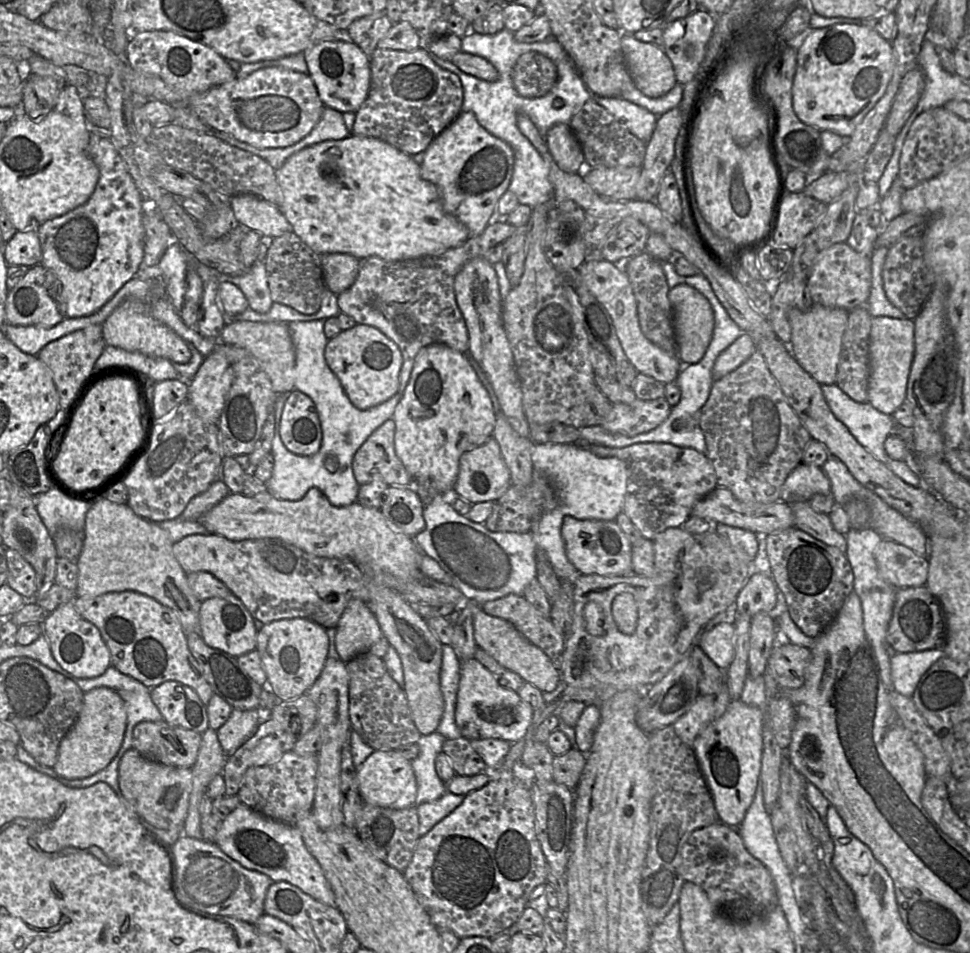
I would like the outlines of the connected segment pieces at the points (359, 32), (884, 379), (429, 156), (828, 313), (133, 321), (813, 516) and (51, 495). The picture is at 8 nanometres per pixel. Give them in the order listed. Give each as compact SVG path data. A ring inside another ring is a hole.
M380 12L356 19L347 30L351 42L370 57L377 49L378 42L386 36L393 25L386 12Z
M872 317L867 402L887 415L892 415L906 401L908 377L915 351L914 328L915 323L911 319Z
M461 112L430 144L420 167L421 177L437 187L444 210L463 223L468 228L471 237L475 237L484 232L492 215L495 212L498 213L497 204L511 182L514 152L509 144L485 130L478 123L474 113Z
M814 305L808 310L791 308L788 320L791 325L790 350L800 366L819 384L836 384L842 339L850 311Z
M125 300L102 324L102 334L106 345L121 348L129 352L161 357L172 363L186 364L192 353L184 341L171 328L159 322L149 313L149 307L137 300Z
M809 501L789 505L792 508L795 527L843 553L846 552L846 536L835 530L829 515L814 511Z
M54 488L33 497L38 514L51 537L60 527L83 532L86 514L91 505L98 501L77 500Z

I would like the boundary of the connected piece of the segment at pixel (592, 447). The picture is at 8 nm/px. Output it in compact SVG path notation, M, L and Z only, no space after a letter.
M580 438L573 443L585 448L599 457L617 457L623 460L627 468L627 491L624 500L624 512L629 516L644 538L653 540L667 528L681 527L691 516L695 503L712 492L717 485L717 476L713 464L704 453L687 447L678 447L670 443L637 443L623 448L611 448L598 443L590 443Z

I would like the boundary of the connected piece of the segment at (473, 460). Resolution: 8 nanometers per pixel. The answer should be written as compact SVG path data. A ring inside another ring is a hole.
M491 437L483 445L465 452L460 458L459 474L454 486L455 496L471 504L496 501L511 486L510 471L503 458L499 443Z

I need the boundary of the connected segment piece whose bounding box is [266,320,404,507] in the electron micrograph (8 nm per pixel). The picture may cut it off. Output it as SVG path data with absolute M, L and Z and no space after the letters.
M324 320L292 321L287 325L295 351L294 389L306 394L314 402L322 429L322 443L319 451L312 456L296 455L284 446L278 422L278 427L274 427L270 451L274 467L266 482L267 491L279 500L297 501L309 489L317 488L333 506L348 506L357 501L359 490L352 469L353 457L377 428L392 419L404 393L398 391L387 401L367 410L356 408L325 361L324 350L328 339L324 334Z

